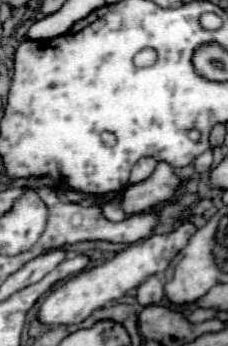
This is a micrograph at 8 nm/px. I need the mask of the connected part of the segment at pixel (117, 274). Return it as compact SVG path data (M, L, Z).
M183 221L177 229L163 235L151 235L147 239L141 239L137 243L127 245L123 251L119 251L113 259L105 261L103 265L97 265L93 269L85 269L79 275L71 277L67 283L57 287L39 309L39 319L49 325L73 325L85 321L95 309L101 309L105 303L117 301L123 297L129 289L139 287L149 275L161 275L167 269L167 263L175 257L179 249L187 245L187 239L195 233L195 225L191 221Z

